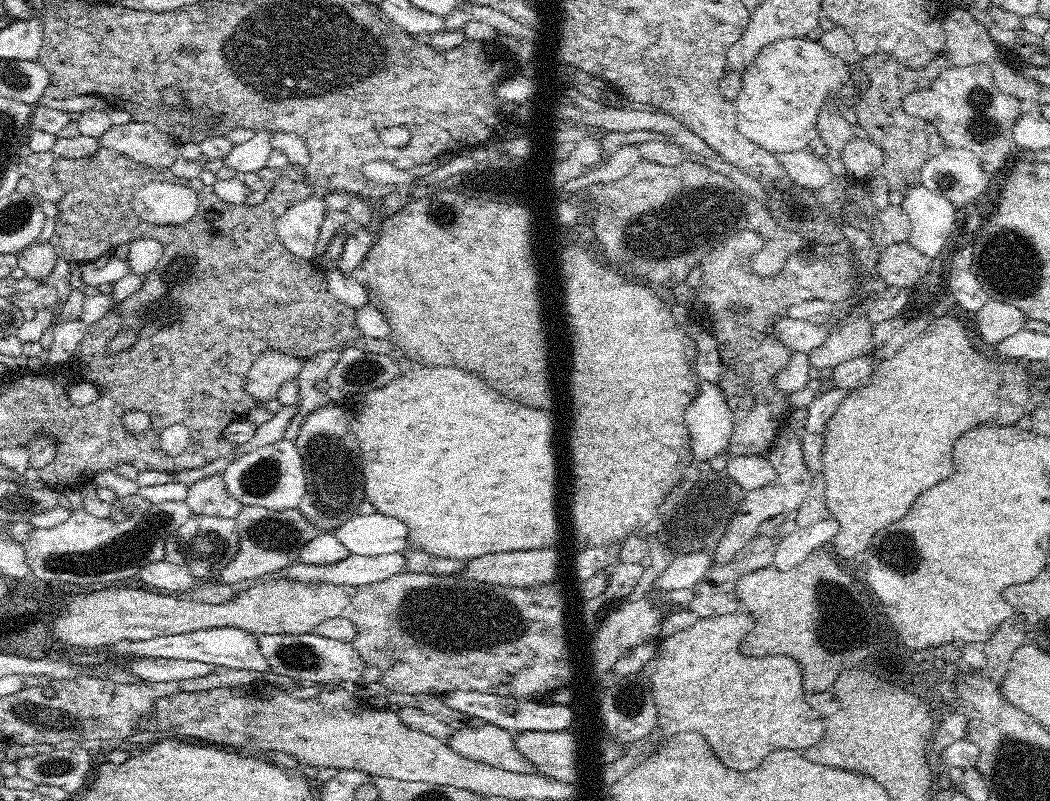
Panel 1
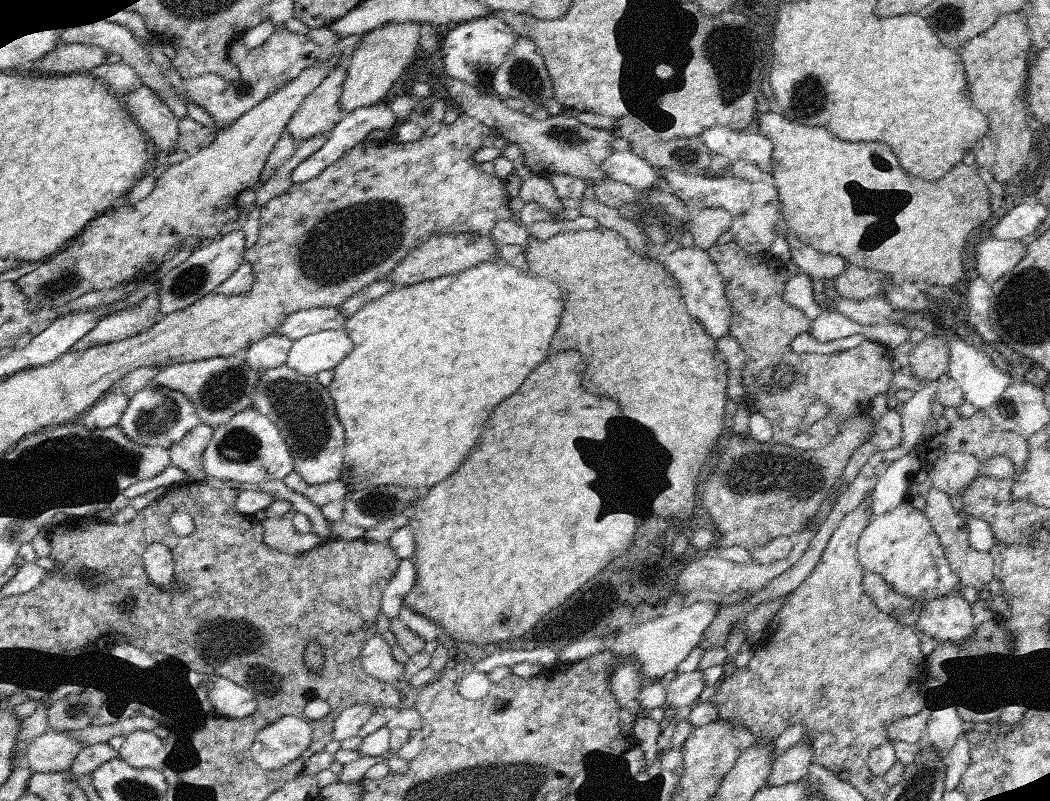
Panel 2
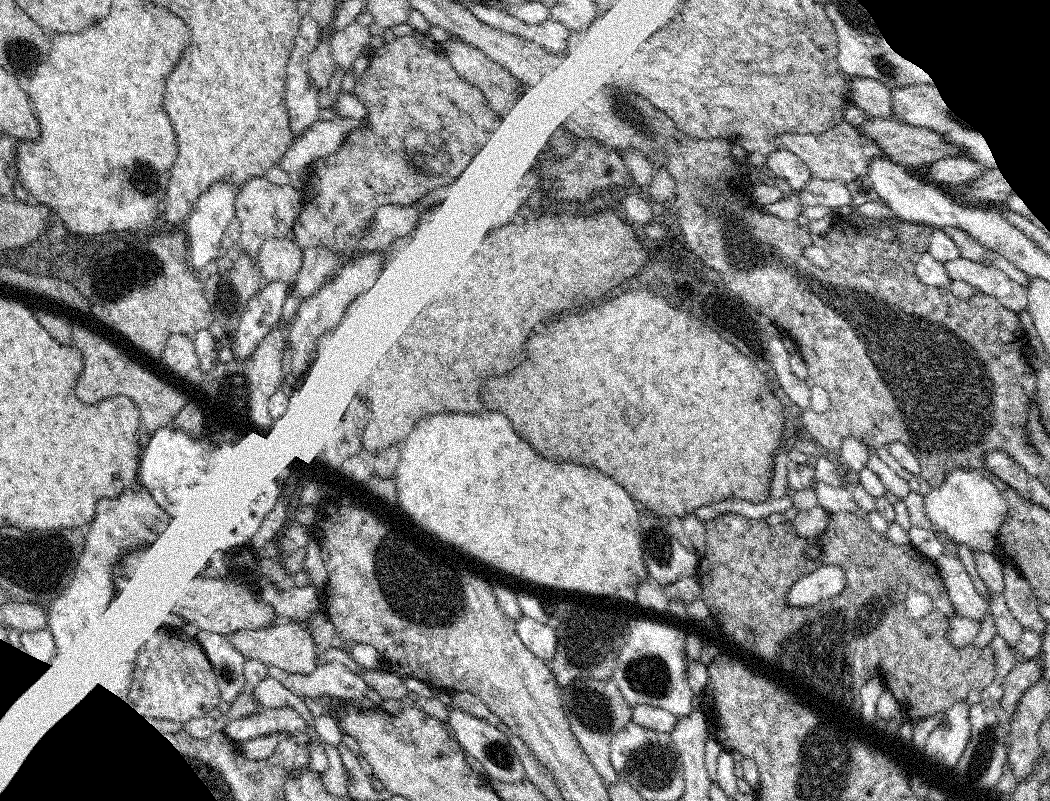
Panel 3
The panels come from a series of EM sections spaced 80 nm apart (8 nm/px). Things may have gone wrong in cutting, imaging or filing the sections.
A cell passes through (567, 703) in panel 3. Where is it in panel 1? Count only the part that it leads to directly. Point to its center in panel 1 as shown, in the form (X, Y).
(271, 540)

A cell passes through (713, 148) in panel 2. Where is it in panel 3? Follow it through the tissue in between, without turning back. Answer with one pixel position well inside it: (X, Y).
(213, 210)

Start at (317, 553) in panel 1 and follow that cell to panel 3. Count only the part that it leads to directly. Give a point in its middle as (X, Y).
(540, 640)

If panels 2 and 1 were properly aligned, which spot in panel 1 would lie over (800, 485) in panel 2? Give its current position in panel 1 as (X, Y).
(709, 204)

